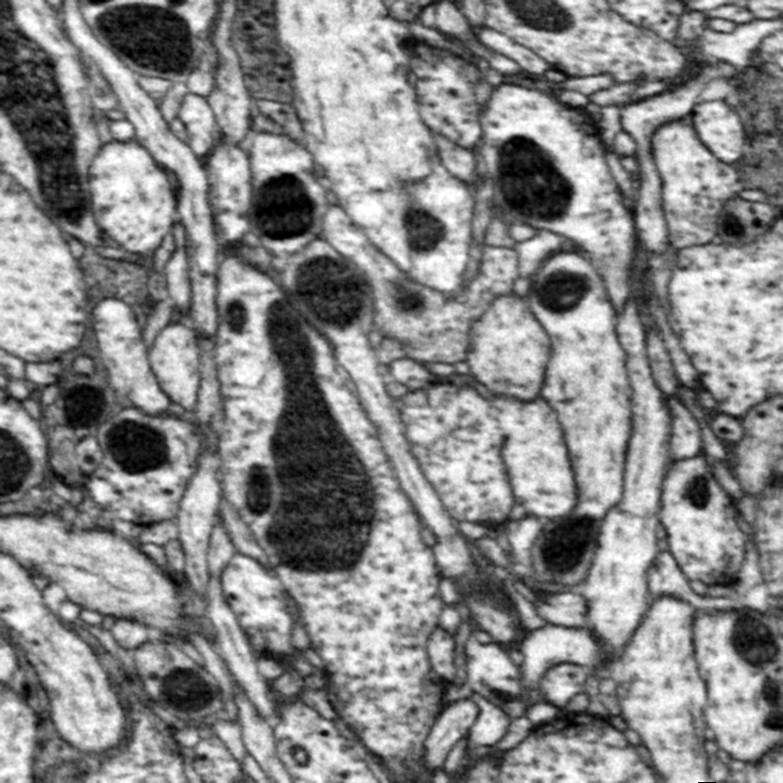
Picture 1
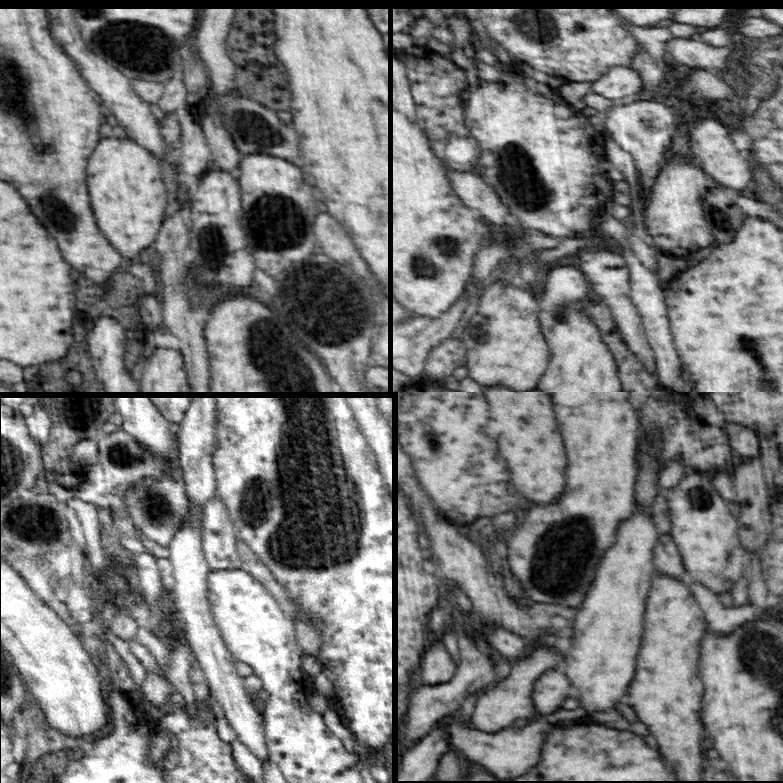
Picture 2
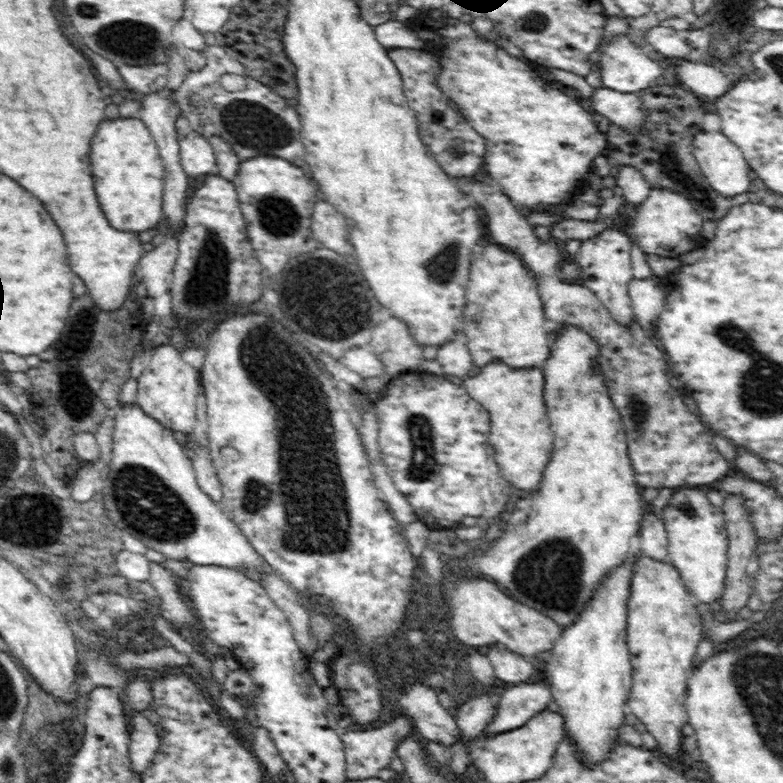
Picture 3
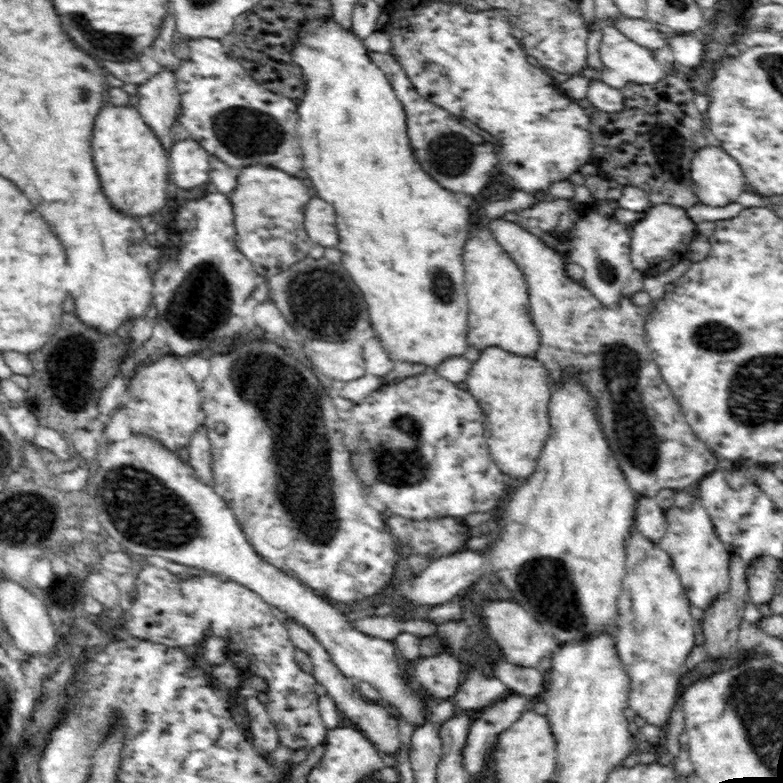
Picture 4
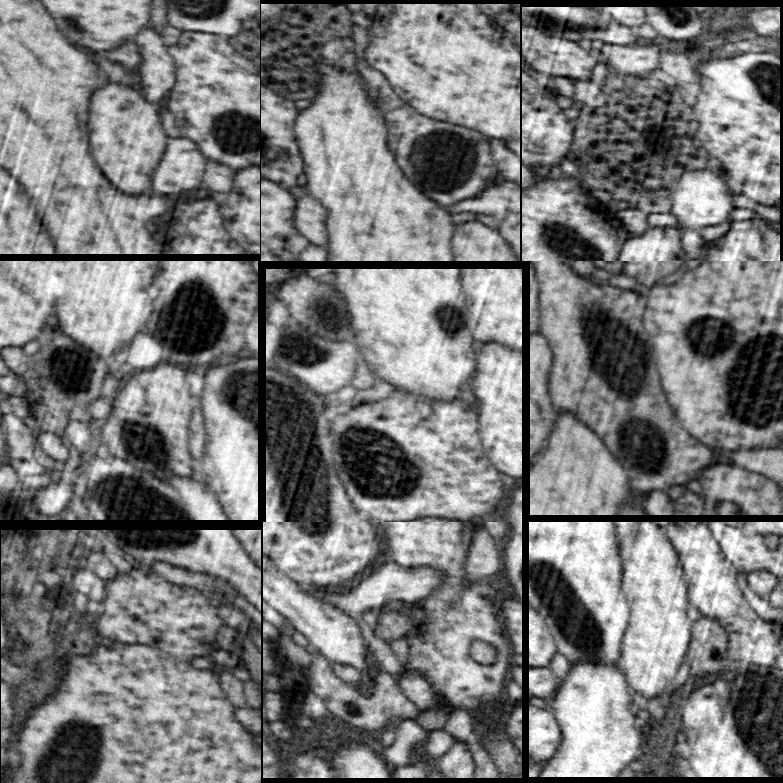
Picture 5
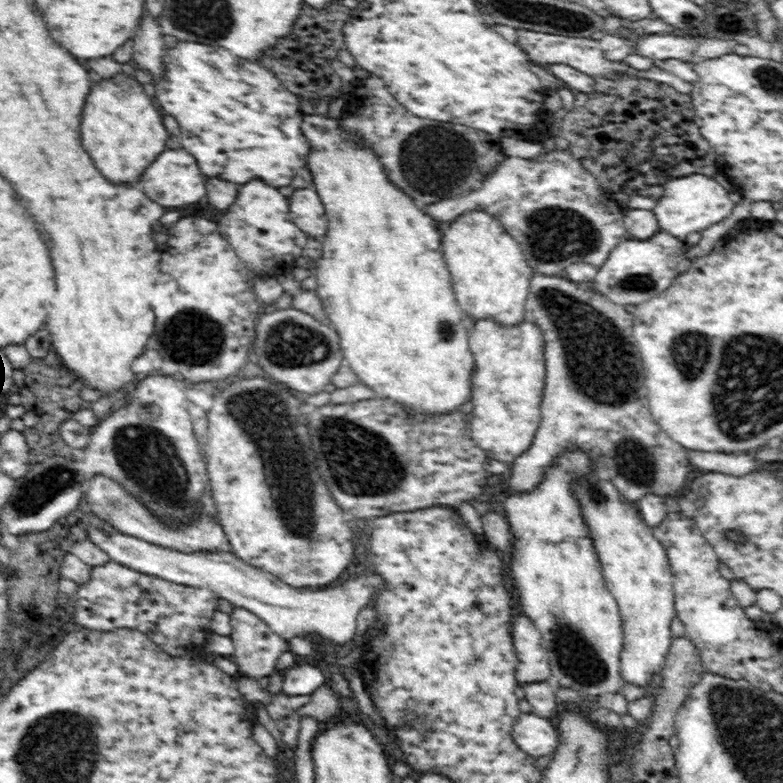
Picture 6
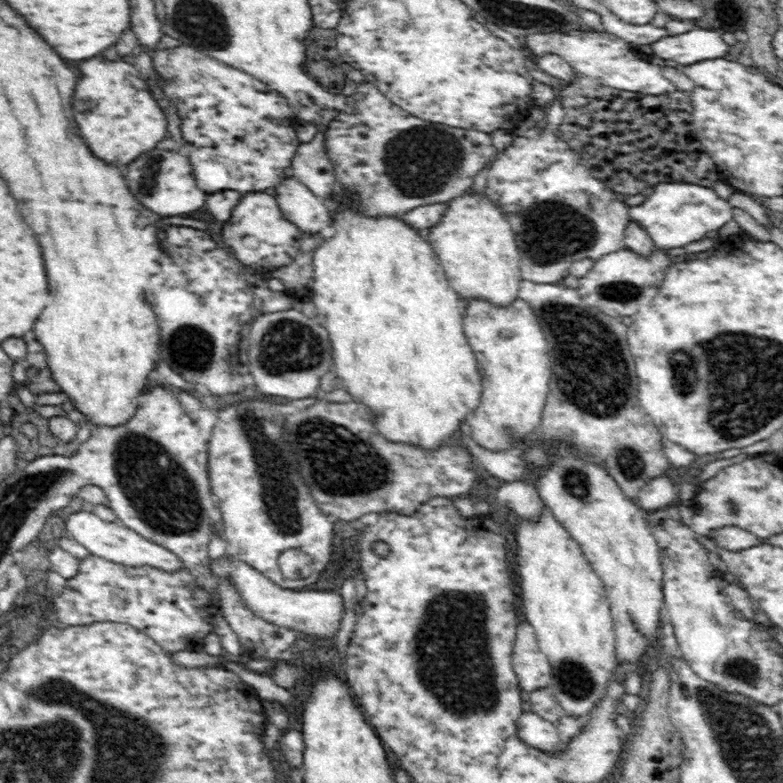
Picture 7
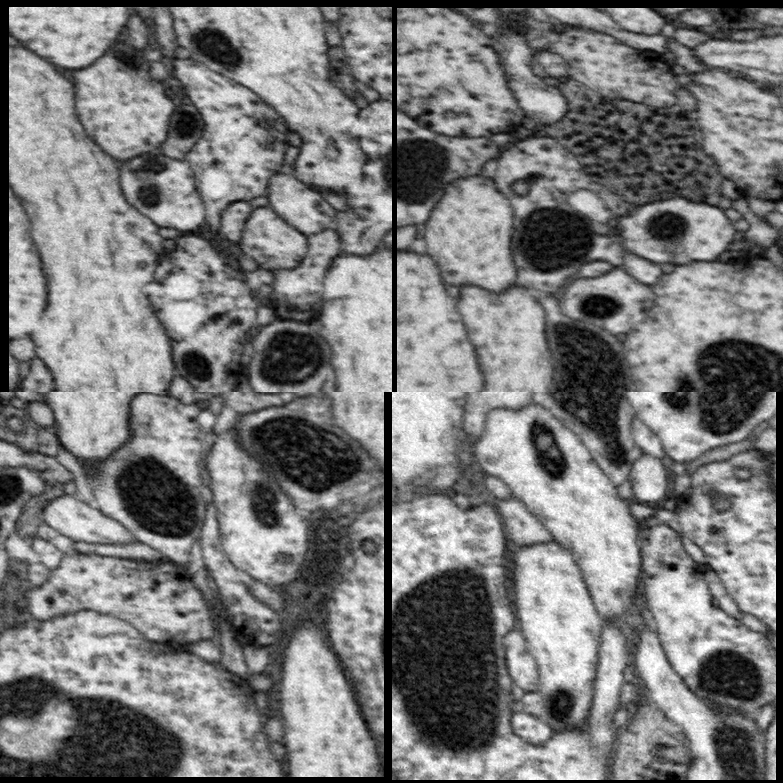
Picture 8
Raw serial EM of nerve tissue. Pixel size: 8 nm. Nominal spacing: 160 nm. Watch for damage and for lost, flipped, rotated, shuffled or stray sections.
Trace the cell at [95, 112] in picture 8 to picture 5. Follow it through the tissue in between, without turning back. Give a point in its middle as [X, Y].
[126, 133]

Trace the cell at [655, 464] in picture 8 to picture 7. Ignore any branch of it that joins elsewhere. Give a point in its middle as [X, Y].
[658, 494]

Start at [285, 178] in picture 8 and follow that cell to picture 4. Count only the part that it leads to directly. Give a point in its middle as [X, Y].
[320, 220]

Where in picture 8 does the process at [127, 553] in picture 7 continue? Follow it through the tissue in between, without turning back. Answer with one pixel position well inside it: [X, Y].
[76, 519]

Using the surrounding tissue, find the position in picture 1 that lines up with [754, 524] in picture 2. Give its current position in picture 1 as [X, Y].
[748, 526]

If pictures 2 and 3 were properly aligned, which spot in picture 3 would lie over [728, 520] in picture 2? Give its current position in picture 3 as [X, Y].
[722, 522]

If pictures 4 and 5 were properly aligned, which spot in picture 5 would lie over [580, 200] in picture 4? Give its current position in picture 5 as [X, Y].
[577, 207]

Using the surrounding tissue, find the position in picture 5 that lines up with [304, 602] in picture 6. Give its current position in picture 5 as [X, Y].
[306, 596]

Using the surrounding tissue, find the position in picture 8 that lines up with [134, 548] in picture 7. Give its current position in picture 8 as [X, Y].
[126, 541]

